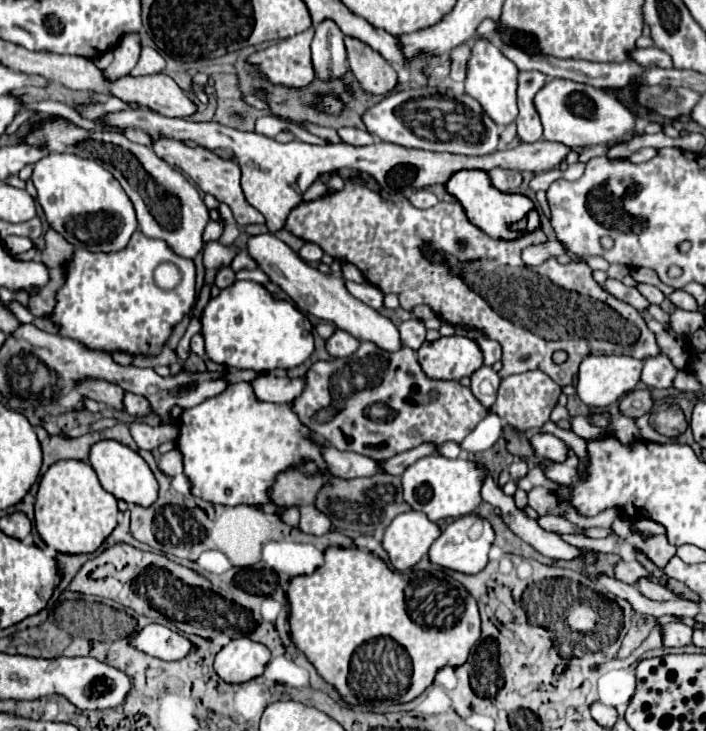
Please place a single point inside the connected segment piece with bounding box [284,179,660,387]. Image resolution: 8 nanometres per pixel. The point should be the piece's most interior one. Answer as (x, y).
(392, 243)

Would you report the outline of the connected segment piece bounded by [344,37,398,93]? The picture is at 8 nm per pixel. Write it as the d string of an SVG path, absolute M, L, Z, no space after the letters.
M346 37L346 51L348 51L348 65L354 71L360 85L370 93L386 93L394 89L398 83L396 69L370 45L358 41L356 37Z

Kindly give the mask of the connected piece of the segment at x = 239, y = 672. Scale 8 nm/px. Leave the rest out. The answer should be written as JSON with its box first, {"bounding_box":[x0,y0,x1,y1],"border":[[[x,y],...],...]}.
{"bounding_box":[214,637,270,683],"border":[[[238,637],[220,649],[214,659],[214,671],[226,683],[244,683],[262,675],[268,661],[270,651],[264,645]]]}

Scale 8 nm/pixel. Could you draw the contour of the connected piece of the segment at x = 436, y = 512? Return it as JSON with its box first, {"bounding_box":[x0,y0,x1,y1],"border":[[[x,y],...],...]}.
{"bounding_box":[402,455,490,521],"border":[[[428,455],[412,463],[402,475],[404,499],[406,503],[422,511],[430,521],[438,519],[456,519],[472,513],[482,503],[482,485],[484,479],[490,475],[486,467],[478,467],[476,461],[470,459],[446,459],[442,455]]]}

